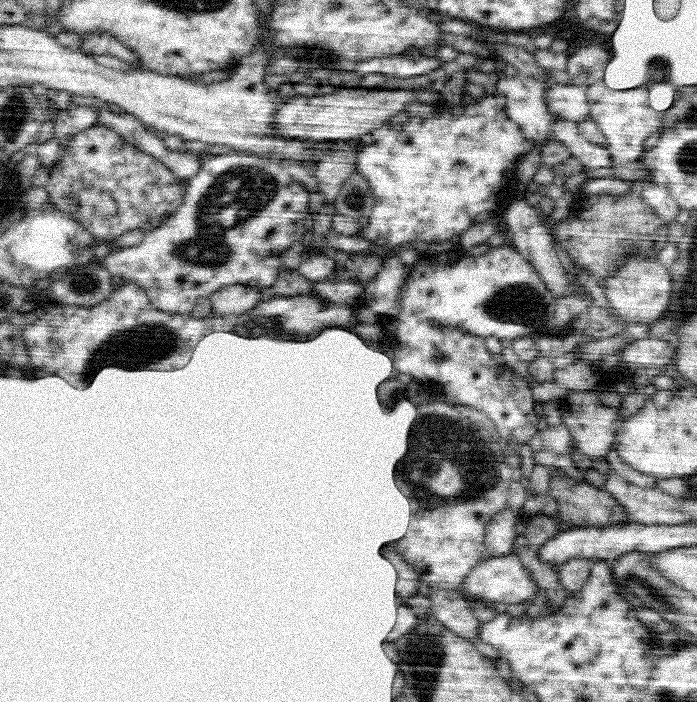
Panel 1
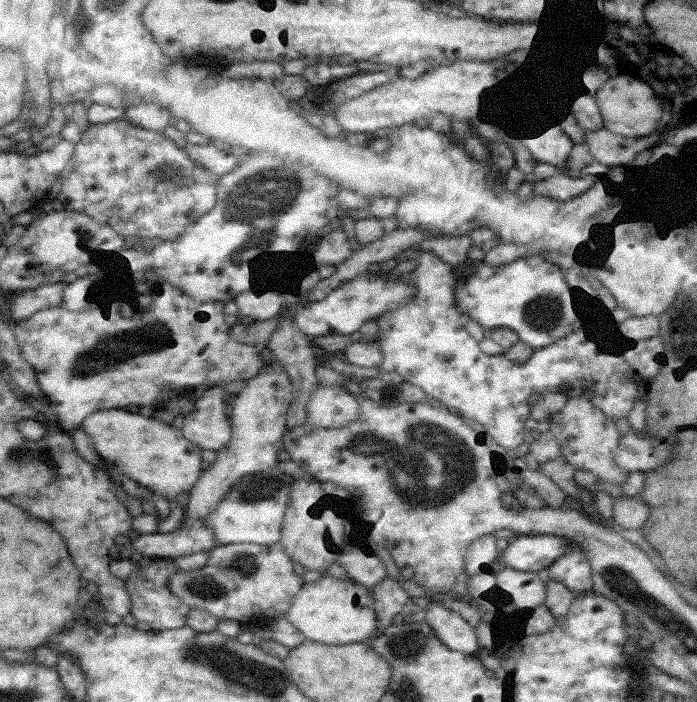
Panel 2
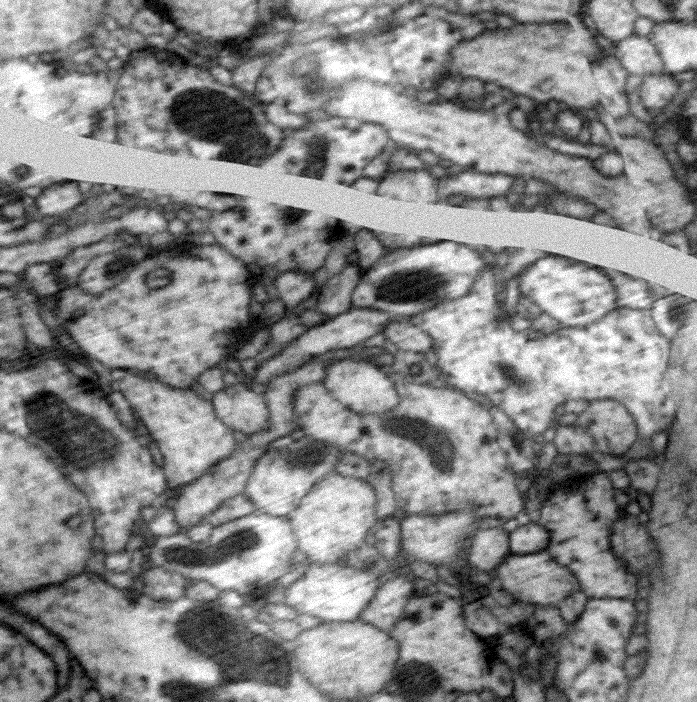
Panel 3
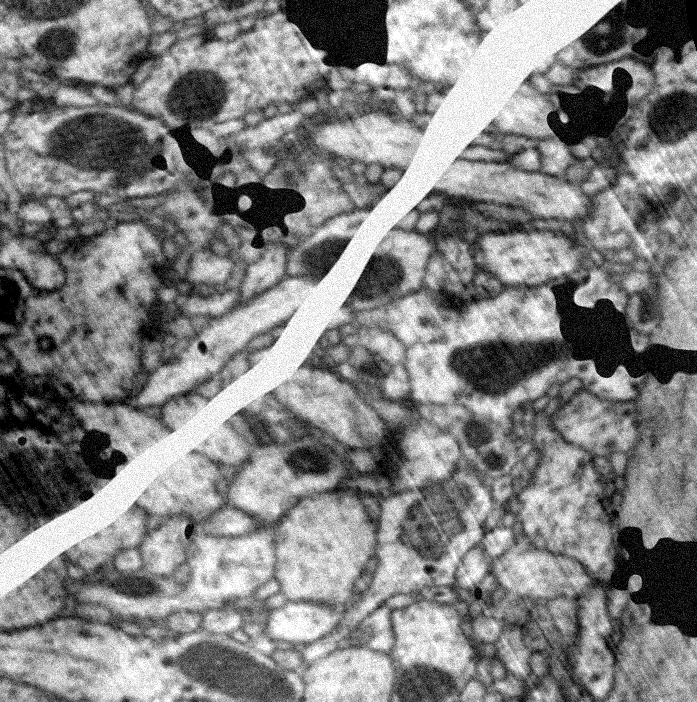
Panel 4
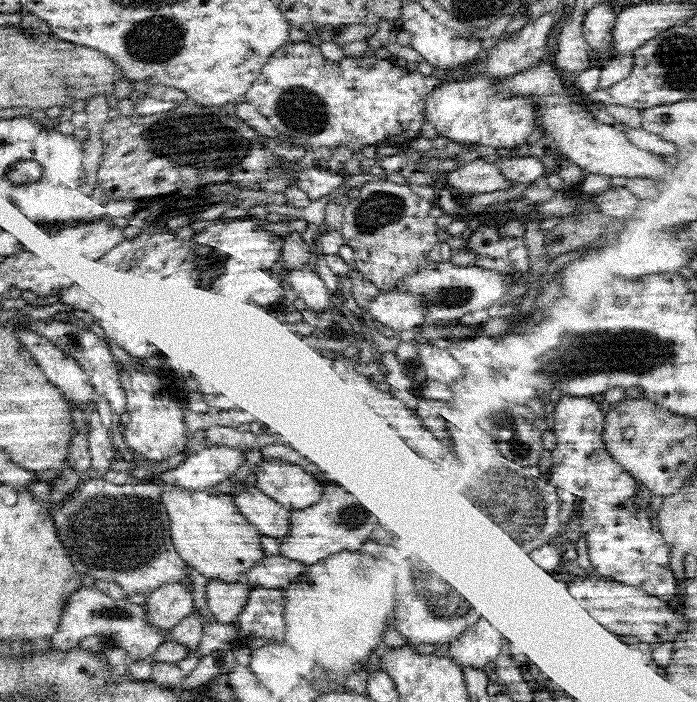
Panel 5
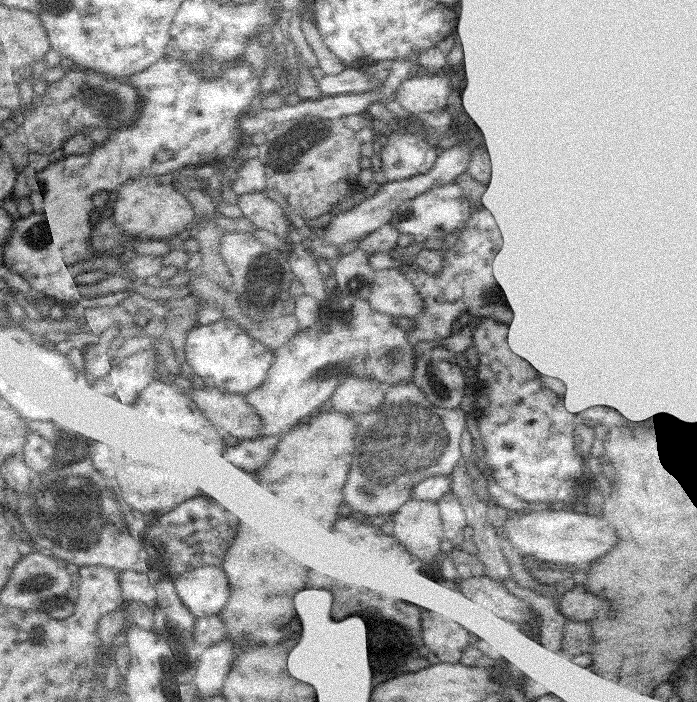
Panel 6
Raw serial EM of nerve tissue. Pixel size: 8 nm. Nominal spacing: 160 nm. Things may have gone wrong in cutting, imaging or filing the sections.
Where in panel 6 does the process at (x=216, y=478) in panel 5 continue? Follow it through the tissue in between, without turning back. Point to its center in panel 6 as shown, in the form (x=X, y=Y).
(x=122, y=385)

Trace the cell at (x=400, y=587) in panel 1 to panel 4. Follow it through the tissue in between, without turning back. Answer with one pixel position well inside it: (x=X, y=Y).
(x=377, y=632)

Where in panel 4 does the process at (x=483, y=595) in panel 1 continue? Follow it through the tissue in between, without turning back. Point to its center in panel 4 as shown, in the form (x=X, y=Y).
(x=524, y=570)

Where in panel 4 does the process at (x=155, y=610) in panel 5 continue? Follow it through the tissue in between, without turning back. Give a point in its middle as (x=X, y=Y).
(x=169, y=546)

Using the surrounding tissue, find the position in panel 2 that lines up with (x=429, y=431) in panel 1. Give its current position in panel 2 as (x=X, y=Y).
(x=414, y=432)

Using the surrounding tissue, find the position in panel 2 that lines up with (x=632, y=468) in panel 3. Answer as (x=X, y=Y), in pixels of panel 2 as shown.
(x=613, y=477)

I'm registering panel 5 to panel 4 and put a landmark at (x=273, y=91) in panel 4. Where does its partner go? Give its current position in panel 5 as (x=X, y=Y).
(x=372, y=132)

